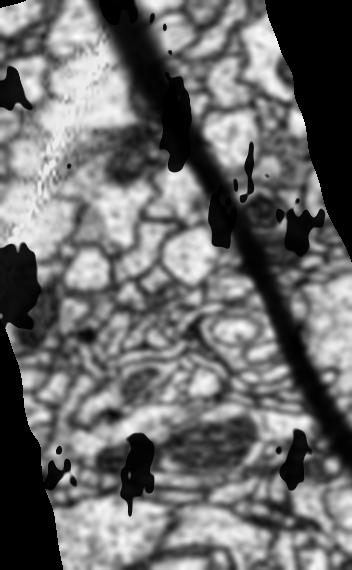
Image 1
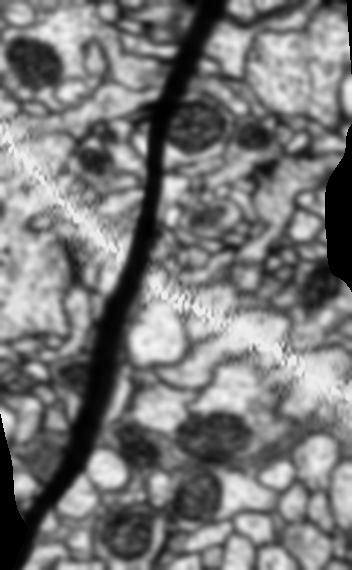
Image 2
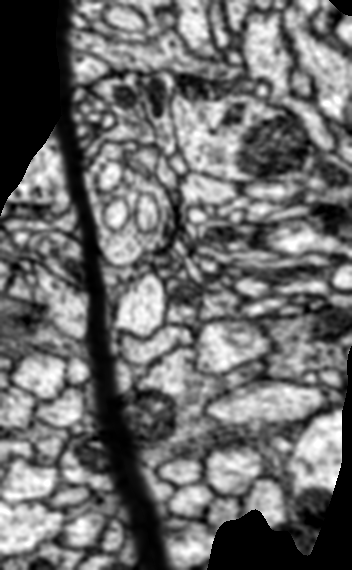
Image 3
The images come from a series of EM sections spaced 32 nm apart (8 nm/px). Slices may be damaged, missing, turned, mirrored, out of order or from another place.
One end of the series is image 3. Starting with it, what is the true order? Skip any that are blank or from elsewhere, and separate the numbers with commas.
3, 2, 1

